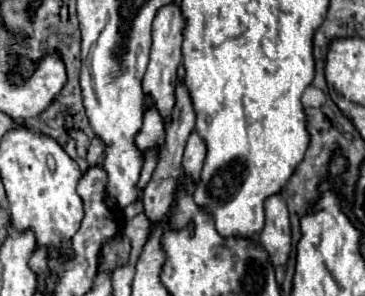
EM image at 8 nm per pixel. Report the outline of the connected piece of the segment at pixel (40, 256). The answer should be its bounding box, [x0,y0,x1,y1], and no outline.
[28,247,47,274]

